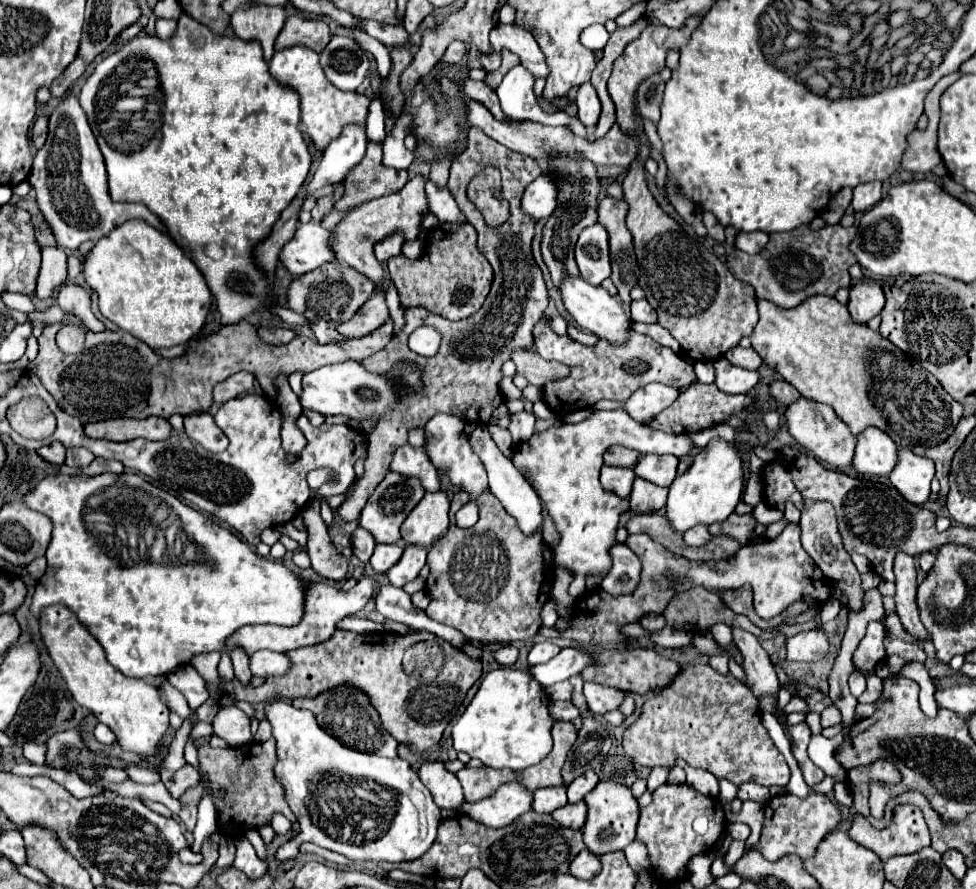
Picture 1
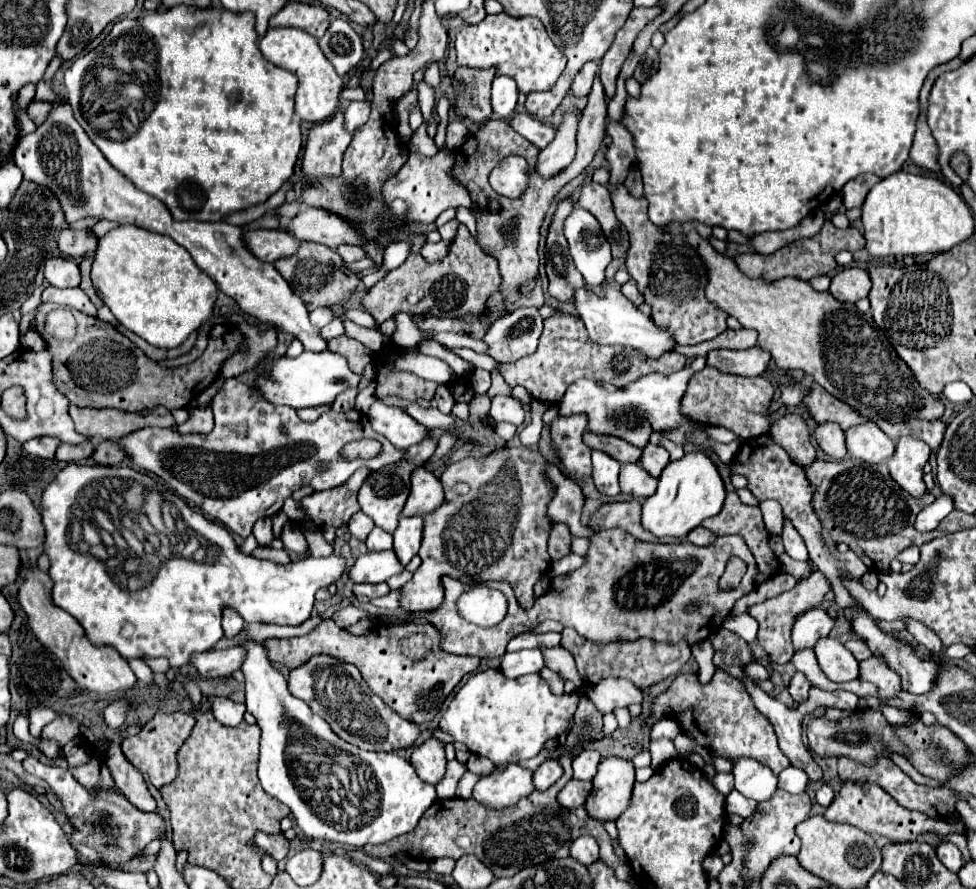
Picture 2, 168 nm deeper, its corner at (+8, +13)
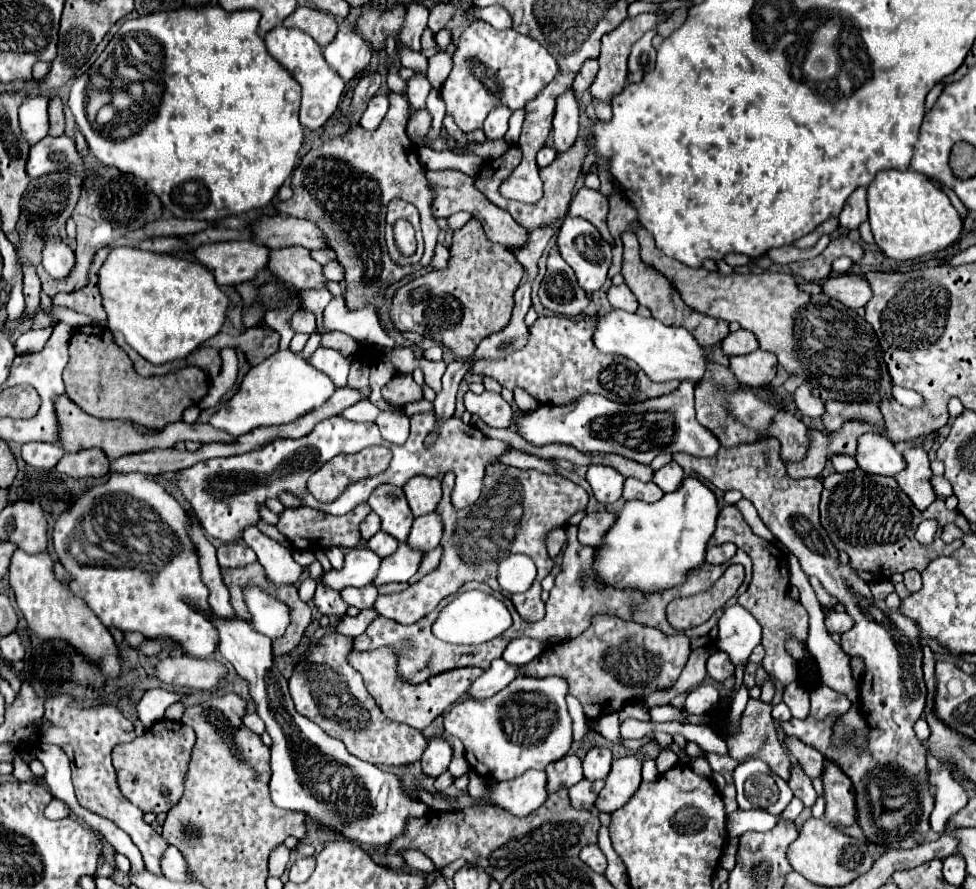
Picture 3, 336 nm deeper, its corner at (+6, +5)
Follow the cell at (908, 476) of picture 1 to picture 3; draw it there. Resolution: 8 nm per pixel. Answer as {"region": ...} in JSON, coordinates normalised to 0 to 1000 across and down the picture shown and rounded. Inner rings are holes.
{"region":[[[944,502],[929,504],[925,508],[925,513],[929,517],[929,529],[919,533],[917,540],[921,542],[923,551],[935,562],[938,571],[946,576],[960,560],[960,556],[954,547],[956,531],[952,526],[952,513]]]}

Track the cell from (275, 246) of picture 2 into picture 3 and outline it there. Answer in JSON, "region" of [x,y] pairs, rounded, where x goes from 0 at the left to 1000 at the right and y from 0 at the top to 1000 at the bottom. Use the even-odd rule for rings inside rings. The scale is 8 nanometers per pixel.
{"region":[[[249,270],[249,272],[220,272],[220,274],[206,274],[204,279],[200,279],[198,288],[220,308],[220,315],[224,322],[239,322],[239,319],[257,315],[267,301],[274,299],[276,279],[272,279],[263,272],[253,272],[253,270]]]}

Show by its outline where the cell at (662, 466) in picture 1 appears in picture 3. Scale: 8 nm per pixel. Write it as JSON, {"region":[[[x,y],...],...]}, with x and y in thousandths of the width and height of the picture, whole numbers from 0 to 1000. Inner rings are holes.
{"region":[[[685,520],[683,524],[679,524],[677,529],[673,529],[669,533],[669,542],[679,551],[679,553],[692,553],[694,547],[698,547],[702,538],[700,526],[694,520]]]}

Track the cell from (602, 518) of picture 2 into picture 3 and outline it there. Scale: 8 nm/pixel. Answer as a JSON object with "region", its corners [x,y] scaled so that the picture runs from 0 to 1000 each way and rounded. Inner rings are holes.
{"region":[[[626,576],[601,578],[593,589],[593,610],[599,614],[612,614],[612,610],[616,610],[616,601],[620,601],[628,583],[630,578]]]}

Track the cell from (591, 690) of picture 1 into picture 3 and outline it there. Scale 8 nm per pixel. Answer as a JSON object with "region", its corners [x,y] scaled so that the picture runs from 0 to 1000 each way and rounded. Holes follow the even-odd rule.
{"region":[[[690,792],[665,796],[665,803],[667,803],[669,812],[696,812],[696,814],[702,814],[702,805],[700,805],[698,796],[692,796]]]}

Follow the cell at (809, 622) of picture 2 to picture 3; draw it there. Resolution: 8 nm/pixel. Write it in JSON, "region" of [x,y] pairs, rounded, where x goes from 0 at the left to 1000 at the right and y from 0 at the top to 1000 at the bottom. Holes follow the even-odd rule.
{"region":[[[849,688],[849,691],[847,691],[847,697],[845,697],[845,704],[847,704],[849,711],[864,713],[864,711],[868,711],[868,709],[874,706],[874,695],[872,695],[868,688],[864,688],[864,691],[860,691],[860,688]]]}

